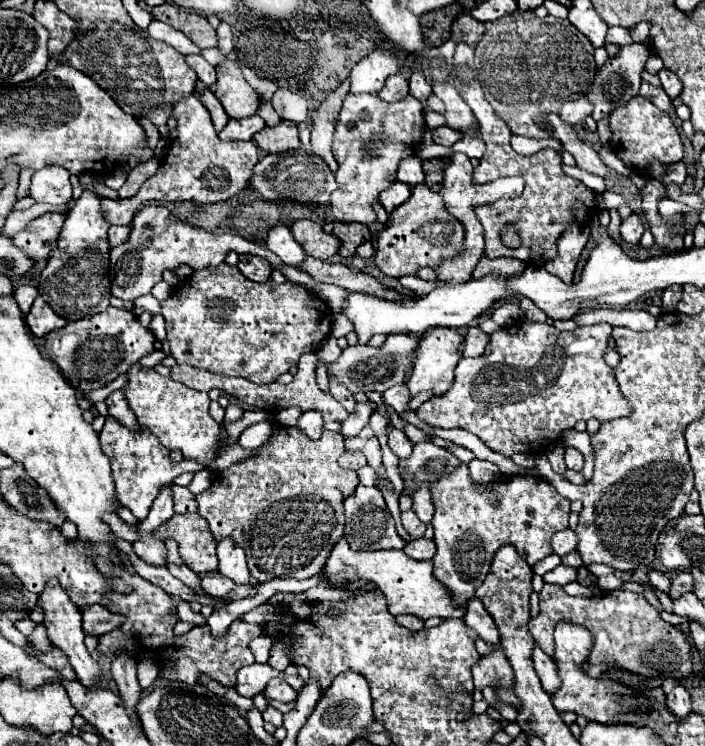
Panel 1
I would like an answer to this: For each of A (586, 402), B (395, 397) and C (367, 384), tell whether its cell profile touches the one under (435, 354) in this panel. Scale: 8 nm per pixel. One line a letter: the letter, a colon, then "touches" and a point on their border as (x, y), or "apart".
A: touches (452, 382)
B: touches (408, 390)
C: touches (415, 359)

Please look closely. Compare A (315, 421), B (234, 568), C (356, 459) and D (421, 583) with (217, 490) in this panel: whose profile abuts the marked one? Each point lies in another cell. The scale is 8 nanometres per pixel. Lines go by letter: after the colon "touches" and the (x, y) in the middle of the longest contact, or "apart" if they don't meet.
A: touches (307, 435)
B: touches (241, 548)
C: touches (342, 466)
D: touches (328, 554)

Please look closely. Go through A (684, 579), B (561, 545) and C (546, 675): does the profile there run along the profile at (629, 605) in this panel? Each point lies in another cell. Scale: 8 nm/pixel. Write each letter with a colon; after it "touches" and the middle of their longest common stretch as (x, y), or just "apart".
A: apart
B: apart
C: touches (542, 648)

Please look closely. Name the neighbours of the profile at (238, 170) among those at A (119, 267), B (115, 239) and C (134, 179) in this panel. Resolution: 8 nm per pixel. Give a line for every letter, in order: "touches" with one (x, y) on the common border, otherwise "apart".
A: touches (144, 205)
B: touches (120, 224)
C: touches (144, 182)

